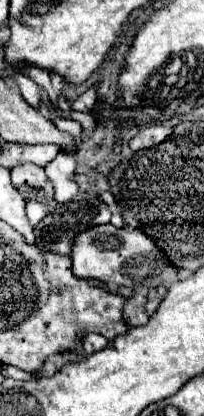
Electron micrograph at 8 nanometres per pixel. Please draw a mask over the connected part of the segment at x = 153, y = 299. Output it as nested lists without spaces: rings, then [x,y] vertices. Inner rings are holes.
[[[159,286],[159,288],[149,290],[149,294],[147,294],[147,306],[145,306],[147,308],[147,314],[153,314],[157,310],[157,306],[165,298],[165,294],[167,294],[167,288],[165,286]]]

